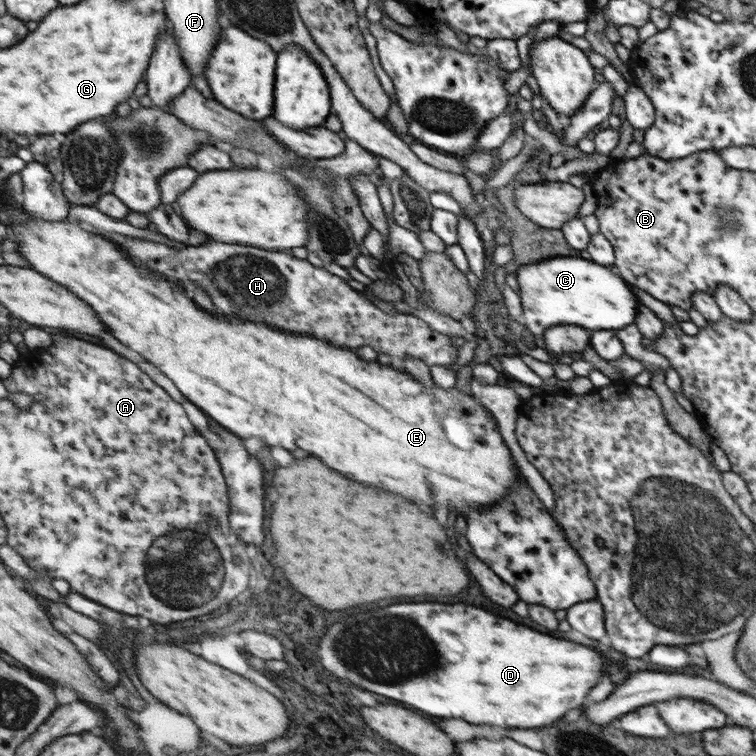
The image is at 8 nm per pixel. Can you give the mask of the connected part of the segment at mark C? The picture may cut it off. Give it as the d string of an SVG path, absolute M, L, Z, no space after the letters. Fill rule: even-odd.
M551 257L534 263L518 265L517 271L512 274L519 288L522 316L521 328L531 332L531 340L538 341L549 326L575 324L583 326L588 331L610 330L616 331L636 320L641 303L620 275L608 266L590 261L587 257Z

